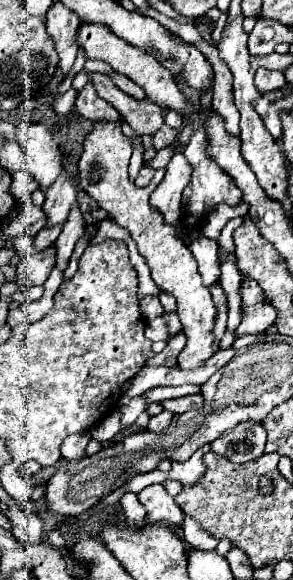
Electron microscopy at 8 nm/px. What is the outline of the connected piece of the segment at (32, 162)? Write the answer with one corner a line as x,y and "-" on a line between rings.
22,120
16,126
16,138
24,150
26,168
38,180
40,190
46,190
46,186
52,184
62,170
58,144
46,126
32,120

